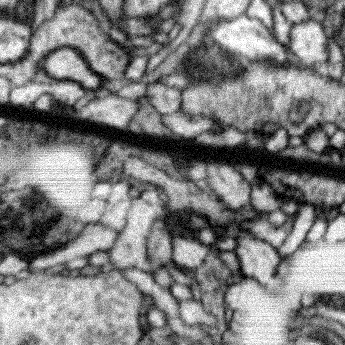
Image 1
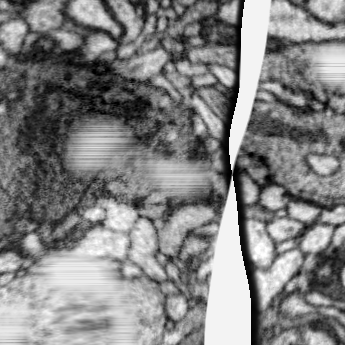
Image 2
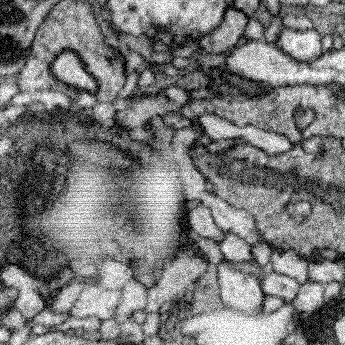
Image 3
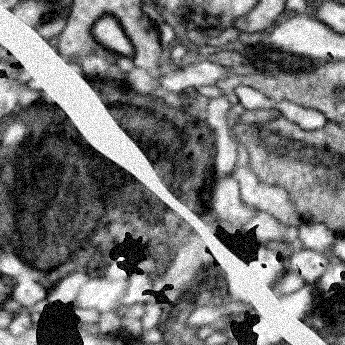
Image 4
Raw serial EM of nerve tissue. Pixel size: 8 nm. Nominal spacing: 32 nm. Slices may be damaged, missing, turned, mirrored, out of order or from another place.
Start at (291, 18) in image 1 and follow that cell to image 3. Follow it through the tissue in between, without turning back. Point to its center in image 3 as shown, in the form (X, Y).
(297, 22)

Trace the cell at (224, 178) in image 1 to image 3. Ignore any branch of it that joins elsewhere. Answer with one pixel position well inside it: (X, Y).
(234, 248)

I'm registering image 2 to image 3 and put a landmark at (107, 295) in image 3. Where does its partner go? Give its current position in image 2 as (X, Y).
(118, 238)

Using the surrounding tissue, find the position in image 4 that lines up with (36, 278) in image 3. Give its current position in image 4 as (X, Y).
(35, 270)

